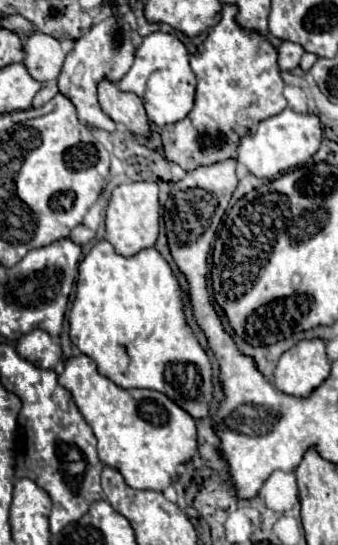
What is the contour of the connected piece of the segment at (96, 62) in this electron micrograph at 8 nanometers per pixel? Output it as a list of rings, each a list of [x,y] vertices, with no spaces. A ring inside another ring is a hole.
[[[110,16],[104,22],[92,26],[82,38],[78,38],[74,48],[66,56],[66,62],[64,62],[62,72],[58,76],[60,94],[70,98],[70,102],[74,104],[74,108],[78,112],[80,122],[88,124],[90,128],[104,128],[108,132],[116,130],[114,120],[110,120],[110,116],[106,116],[98,104],[96,86],[102,80],[116,84],[128,72],[128,68],[134,60],[134,46],[130,44],[130,38],[132,38],[132,28],[120,16]],[[116,32],[120,36],[118,46],[116,46]]]

